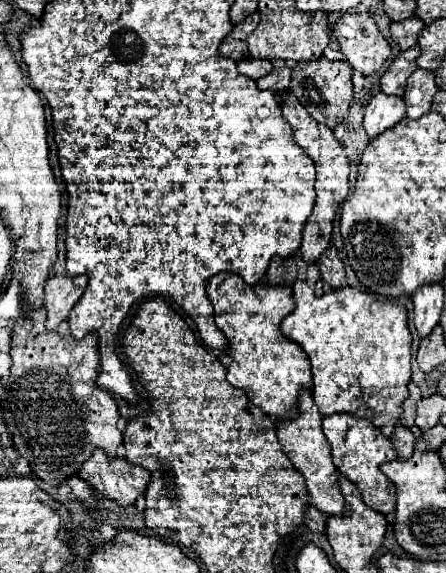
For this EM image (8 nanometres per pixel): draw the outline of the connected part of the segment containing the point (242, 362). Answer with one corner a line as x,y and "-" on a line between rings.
222,271
208,281
208,297
214,305
218,329
230,343
232,365
226,381
244,389
250,403
274,419
294,419
298,415
298,395
302,389
312,391
312,373
306,353
280,333
282,319
294,309
292,287
246,285
242,277

